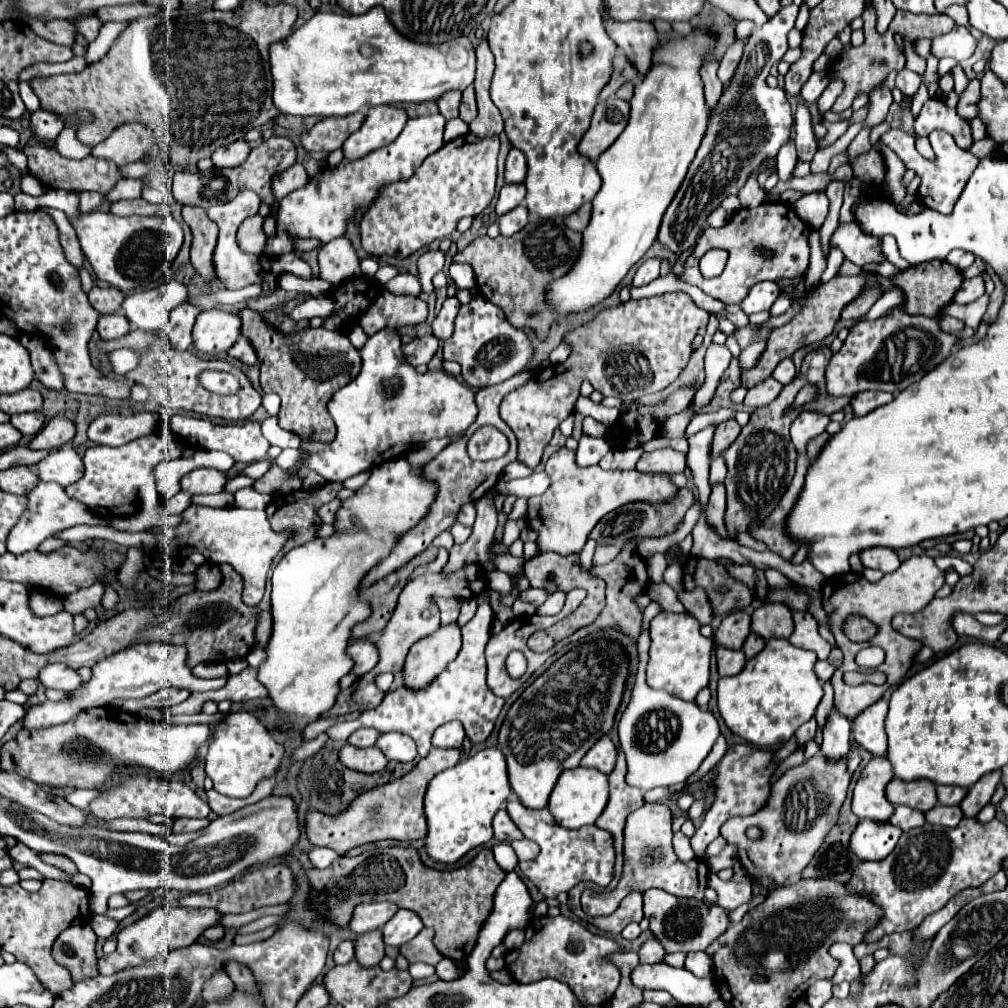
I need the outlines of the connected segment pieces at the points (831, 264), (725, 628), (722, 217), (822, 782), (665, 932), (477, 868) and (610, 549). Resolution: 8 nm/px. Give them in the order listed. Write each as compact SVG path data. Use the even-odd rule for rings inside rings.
M833 246L831 252L829 252L829 258L827 258L827 270L825 270L823 276L821 276L821 282L823 282L823 284L829 282L831 276L837 276L841 262L843 262L843 254L841 254L841 250L835 250L835 246Z
M731 612L723 618L719 628L715 630L713 640L717 646L741 650L749 632L751 632L751 616L745 612Z
M715 208L709 216L707 216L707 224L713 226L713 228L719 228L727 222L727 212L723 208Z
M821 754L805 760L801 766L787 770L771 790L771 798L753 816L737 816L727 820L721 826L721 836L727 840L727 844L735 844L739 852L739 862L747 868L747 872L755 878L757 874L771 876L779 886L785 884L785 880L791 874L799 874L817 848L821 846L825 834L831 830L831 826L837 822L837 812L845 800L847 786L851 776L847 774L847 764L827 764ZM831 794L833 794L833 822L831 822ZM759 826L763 830L761 840L749 840L745 838L745 828Z
M647 890L643 896L645 896L643 898L645 918L651 922L651 932L657 936L657 940L663 944L663 948L667 952L707 950L707 946L717 936L721 936L729 926L727 914L707 914L709 918L705 918L705 914L679 914L679 910L669 910L669 894L667 892Z
M387 846L363 852L355 858L339 856L329 868L309 868L305 874L311 884L307 904L327 922L345 928L355 906L387 900L399 908L417 912L423 924L435 930L435 948L445 958L465 960L477 942L479 928L491 912L493 894L507 872L495 862L489 848L483 848L477 858L469 862L469 868L439 872L425 868L419 862L417 850L411 846Z
M597 546L595 550L595 556L593 556L593 564L601 566L601 564L607 564L609 560L613 560L617 554L621 552L621 546Z

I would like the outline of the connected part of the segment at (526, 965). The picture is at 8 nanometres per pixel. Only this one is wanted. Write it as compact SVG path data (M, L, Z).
M559 914L533 918L525 928L525 944L517 950L507 952L505 964L517 982L537 982L543 978L555 978L565 982L583 1006L605 1004L613 998L619 986L619 970L605 962L605 956L617 952L619 946L603 936L591 934L579 922Z

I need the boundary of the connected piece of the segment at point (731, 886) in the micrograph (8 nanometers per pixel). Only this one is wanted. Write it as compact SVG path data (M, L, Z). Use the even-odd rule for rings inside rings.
M715 874L709 876L709 886L713 886L719 894L719 906L723 910L735 910L743 904L749 904L753 894L751 894L751 882L723 882Z

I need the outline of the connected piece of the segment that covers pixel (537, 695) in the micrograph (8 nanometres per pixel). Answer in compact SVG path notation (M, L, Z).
M599 638L583 642L577 648L563 654L559 660L555 660L511 704L499 730L499 748L507 758L511 788L515 790L523 806L545 808L559 774L567 768L577 768L587 750L613 728L615 714L623 700L629 674L631 674L631 658L617 640Z

